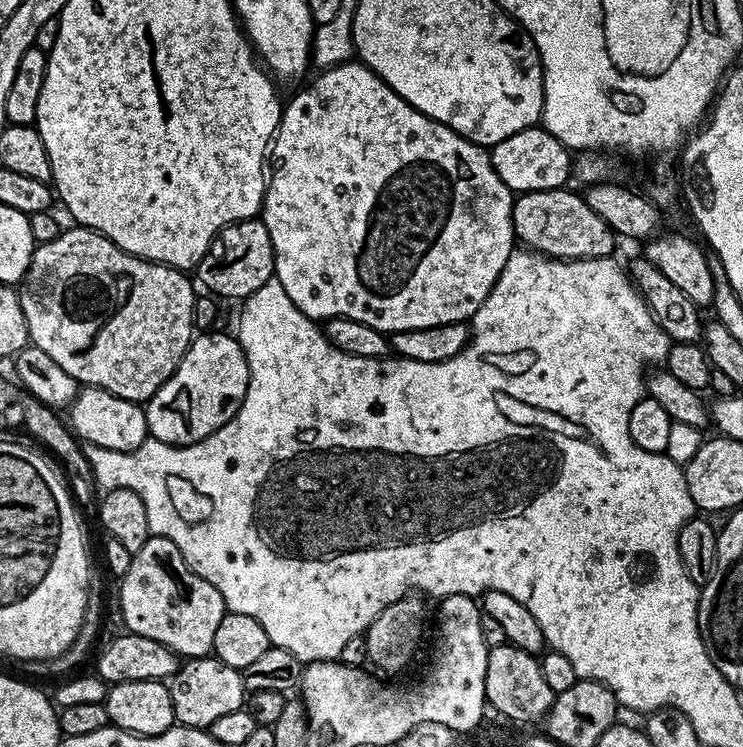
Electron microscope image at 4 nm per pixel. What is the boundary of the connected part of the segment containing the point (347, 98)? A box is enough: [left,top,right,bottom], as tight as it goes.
[262,62,514,334]

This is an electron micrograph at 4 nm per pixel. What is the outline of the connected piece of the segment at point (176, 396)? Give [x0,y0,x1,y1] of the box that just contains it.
[147,331,248,444]

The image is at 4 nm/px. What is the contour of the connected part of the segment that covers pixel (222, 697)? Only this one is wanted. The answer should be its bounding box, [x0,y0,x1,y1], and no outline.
[170,658,246,729]

